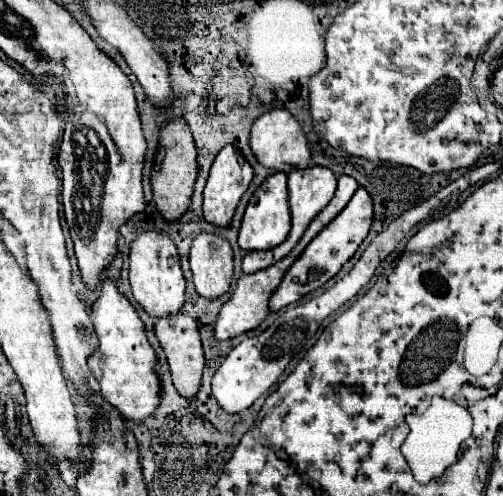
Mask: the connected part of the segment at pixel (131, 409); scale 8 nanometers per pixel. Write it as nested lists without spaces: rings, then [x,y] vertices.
[[[103,281],[101,297],[93,303],[93,325],[99,337],[97,351],[89,357],[89,367],[101,387],[105,401],[121,413],[121,417],[143,423],[159,407],[159,361],[147,341],[145,325],[141,323],[135,307],[117,291],[113,281]]]

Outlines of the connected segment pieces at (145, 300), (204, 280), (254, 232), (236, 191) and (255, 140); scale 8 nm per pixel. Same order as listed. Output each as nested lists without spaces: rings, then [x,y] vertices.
[[[143,231],[131,245],[129,281],[133,285],[135,301],[155,319],[175,315],[185,305],[185,277],[181,273],[175,243],[159,231]]]
[[[201,233],[191,245],[193,283],[201,297],[217,299],[229,291],[233,277],[231,245],[211,233]]]
[[[273,173],[261,183],[253,195],[255,205],[247,205],[241,229],[239,229],[239,247],[243,251],[265,251],[281,245],[291,229],[291,215],[287,205],[287,175],[285,173]]]
[[[227,145],[219,151],[217,159],[211,165],[211,173],[205,185],[205,197],[203,197],[203,215],[211,225],[217,227],[227,227],[233,219],[235,207],[239,203],[239,199],[243,197],[243,193],[247,191],[249,183],[253,179],[253,169],[251,165],[245,161],[245,157],[241,155],[241,151],[233,145]]]
[[[273,109],[265,115],[261,115],[253,127],[251,127],[251,135],[249,135],[249,145],[253,149],[253,155],[257,157],[257,161],[273,171],[289,171],[287,165],[295,167],[295,169],[303,169],[309,165],[311,161],[311,151],[309,151],[309,143],[305,139],[305,133],[301,131],[301,125],[295,121],[295,117],[285,111],[285,109]]]

